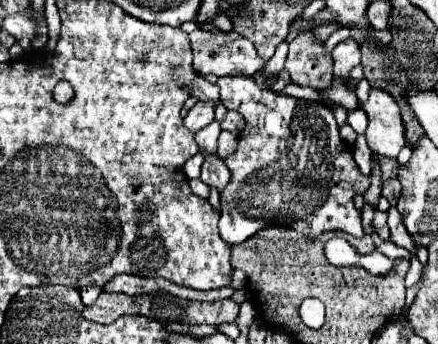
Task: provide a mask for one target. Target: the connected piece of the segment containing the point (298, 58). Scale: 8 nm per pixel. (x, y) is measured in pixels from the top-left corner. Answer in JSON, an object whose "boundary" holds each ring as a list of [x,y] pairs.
{"boundary":[[[299,33],[289,43],[285,69],[291,73],[291,81],[303,87],[325,89],[333,81],[333,57],[313,33]]]}

